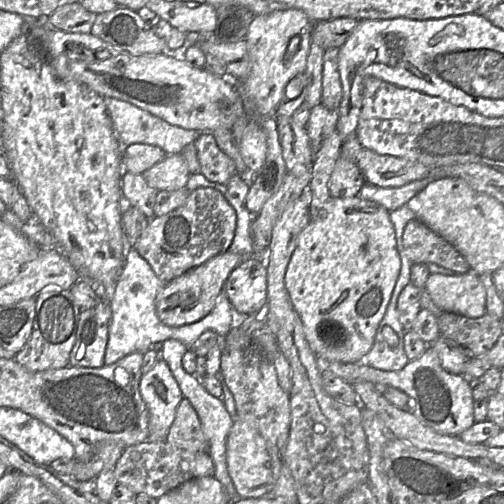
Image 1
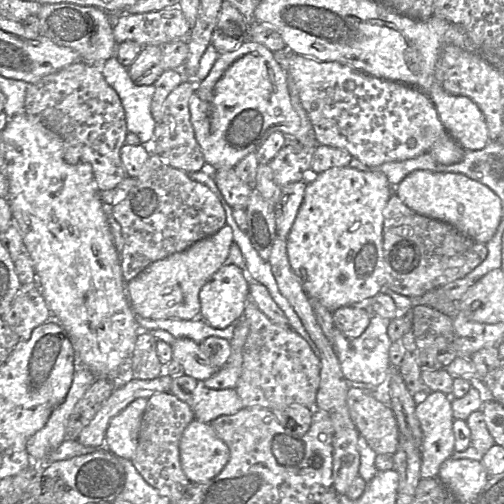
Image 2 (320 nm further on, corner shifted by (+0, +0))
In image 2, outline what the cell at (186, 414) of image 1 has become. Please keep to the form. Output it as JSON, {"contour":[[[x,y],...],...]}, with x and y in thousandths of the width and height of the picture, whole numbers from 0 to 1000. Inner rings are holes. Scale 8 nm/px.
{"contour":[[[339,778],[312,780],[292,794],[260,917],[294,960],[339,998],[349,998],[365,986],[379,958],[359,927],[355,881],[367,849],[387,831],[385,813]]]}

